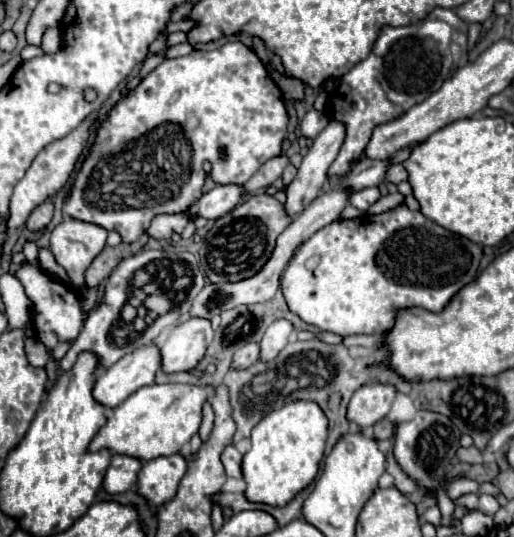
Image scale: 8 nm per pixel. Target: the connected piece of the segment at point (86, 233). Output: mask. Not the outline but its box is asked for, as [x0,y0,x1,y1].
[51,218,107,286]

